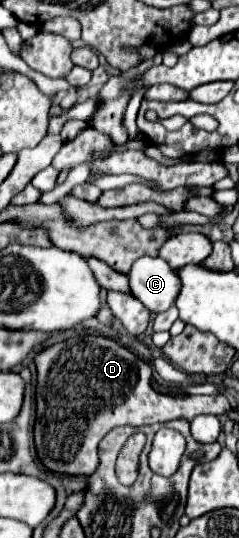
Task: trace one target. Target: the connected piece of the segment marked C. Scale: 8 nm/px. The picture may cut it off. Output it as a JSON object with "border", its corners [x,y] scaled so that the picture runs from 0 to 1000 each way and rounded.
{"border":[[[582,480],[531,506],[540,535],[640,584],[690,580],[741,554],[741,506],[715,502],[674,480]]]}

